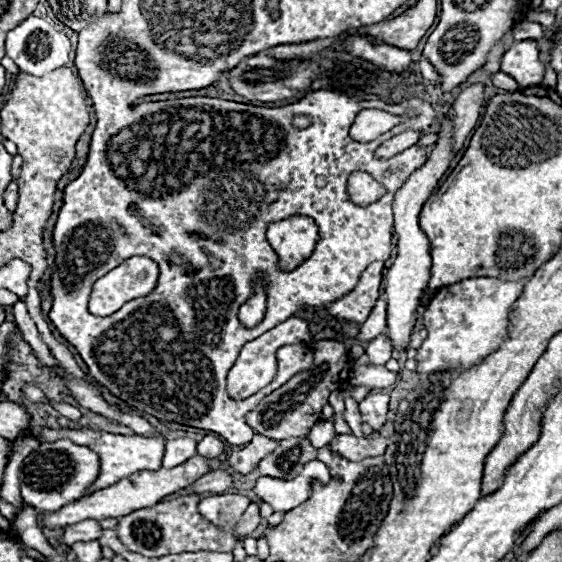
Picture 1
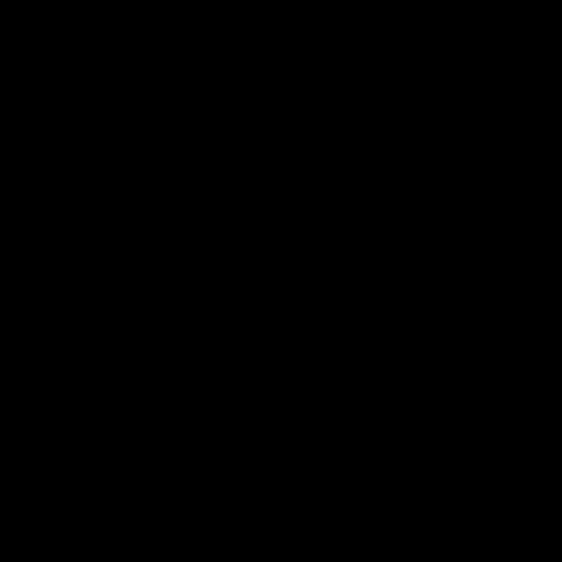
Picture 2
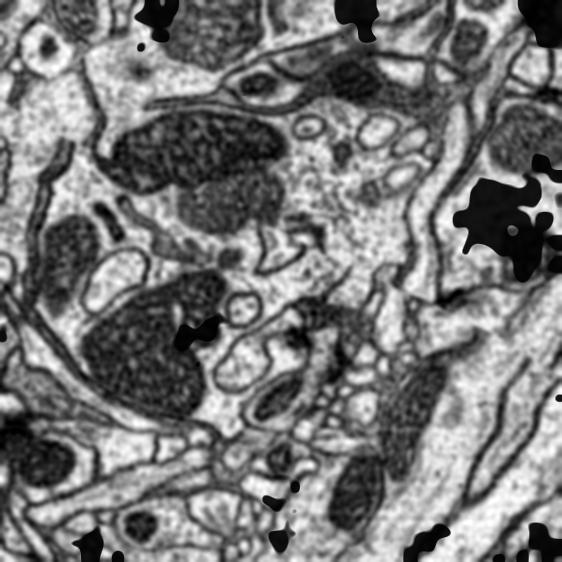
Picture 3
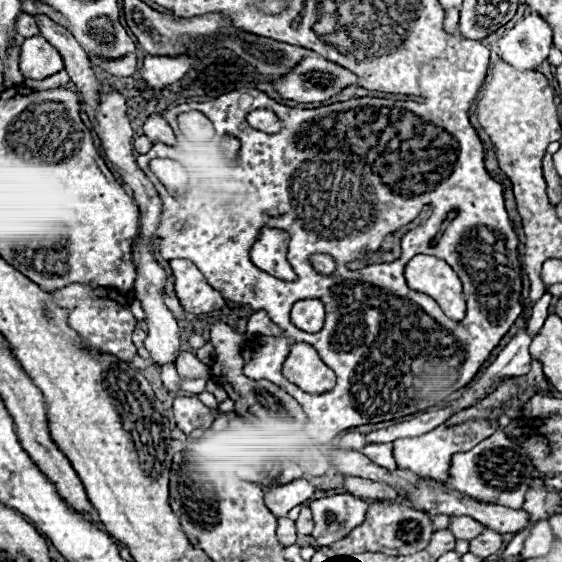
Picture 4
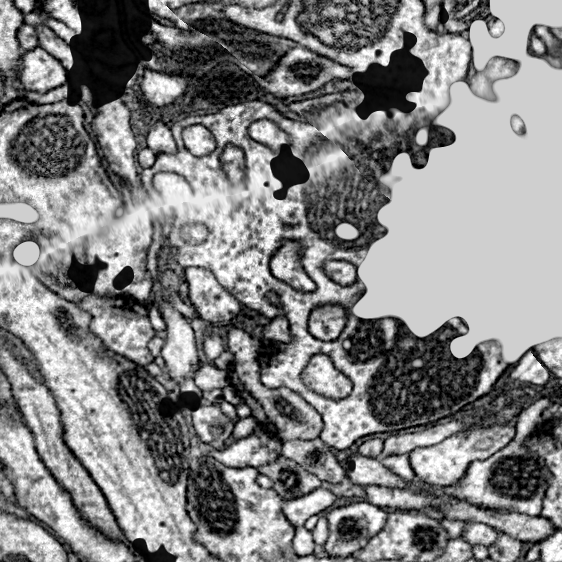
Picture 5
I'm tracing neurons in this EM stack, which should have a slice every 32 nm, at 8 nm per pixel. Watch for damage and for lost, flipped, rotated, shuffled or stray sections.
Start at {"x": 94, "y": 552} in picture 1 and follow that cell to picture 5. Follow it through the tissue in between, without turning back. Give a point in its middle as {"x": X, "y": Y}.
{"x": 506, "y": 551}

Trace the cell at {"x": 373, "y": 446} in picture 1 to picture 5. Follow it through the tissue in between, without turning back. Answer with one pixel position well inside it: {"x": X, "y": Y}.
{"x": 248, "y": 453}

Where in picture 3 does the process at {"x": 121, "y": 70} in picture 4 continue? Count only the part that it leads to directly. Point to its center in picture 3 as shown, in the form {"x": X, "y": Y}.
{"x": 445, "y": 76}

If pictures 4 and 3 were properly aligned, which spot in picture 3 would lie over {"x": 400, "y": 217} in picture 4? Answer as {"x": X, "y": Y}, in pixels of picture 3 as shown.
{"x": 151, "y": 211}

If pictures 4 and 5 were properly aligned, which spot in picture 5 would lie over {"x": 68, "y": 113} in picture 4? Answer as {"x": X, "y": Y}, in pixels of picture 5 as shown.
{"x": 71, "y": 126}

